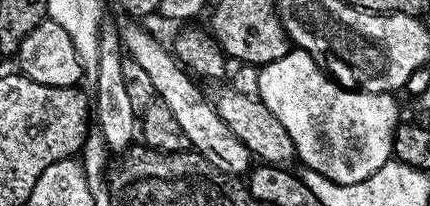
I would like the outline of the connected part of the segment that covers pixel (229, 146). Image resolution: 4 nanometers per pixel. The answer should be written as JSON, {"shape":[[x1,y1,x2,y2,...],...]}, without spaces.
{"shape":[[124,21,119,24,120,42,127,58,133,59,138,65,142,65,142,69,146,69,156,89,159,102,164,103,174,113,178,125,182,125,189,148,196,154,206,157,206,161,210,161,218,169,237,177,243,176,253,166,252,152,230,131,215,106,209,100,208,103,204,100,204,95,196,84,199,82,185,70,171,50,165,44,163,47,144,26,145,24,140,21]]}

